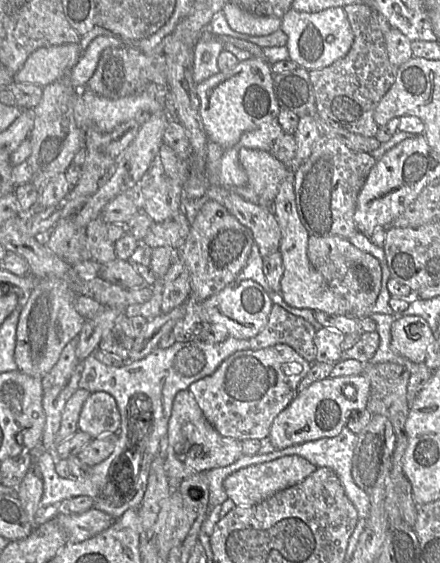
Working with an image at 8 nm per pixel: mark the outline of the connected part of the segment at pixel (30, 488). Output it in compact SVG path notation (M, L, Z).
M31 468L22 479L20 485L16 488L16 493L27 513L33 529L49 517L56 515L60 510L56 509L56 507L45 508L41 506L43 481L39 474L33 472L33 468Z

